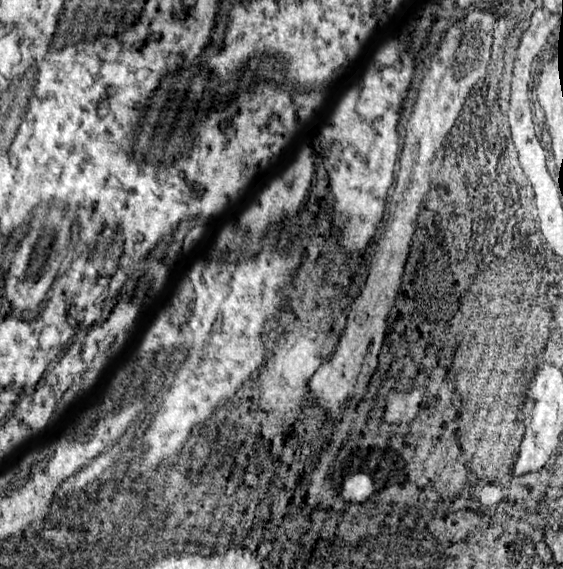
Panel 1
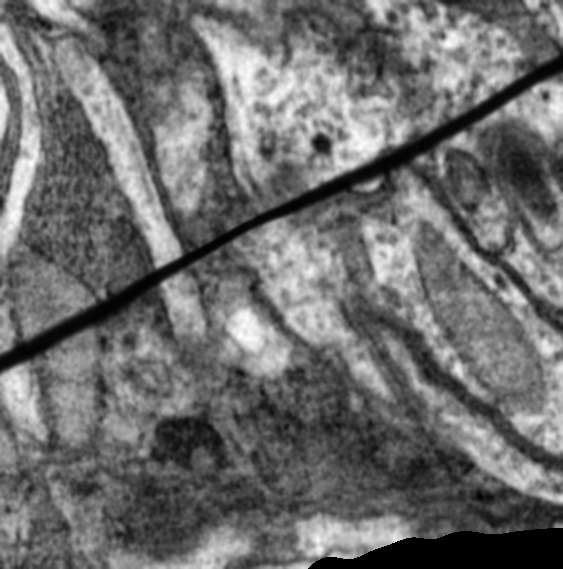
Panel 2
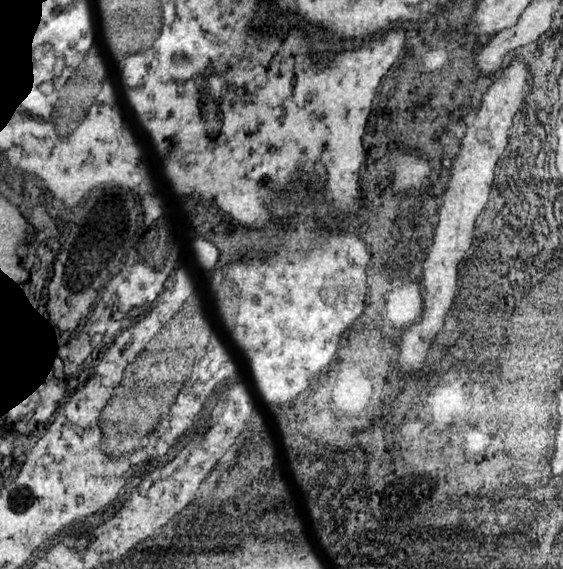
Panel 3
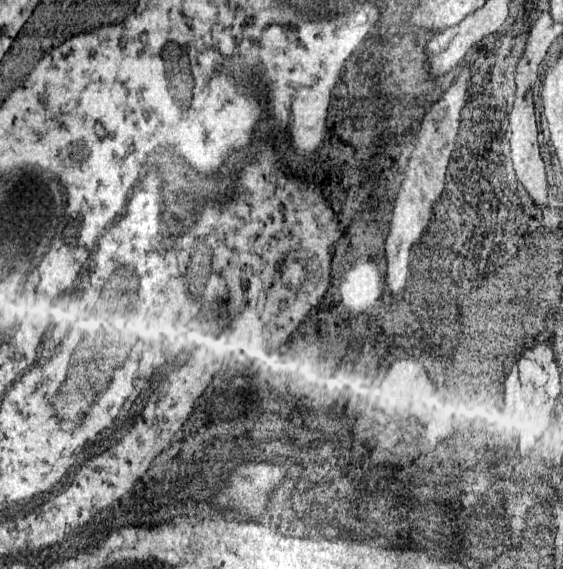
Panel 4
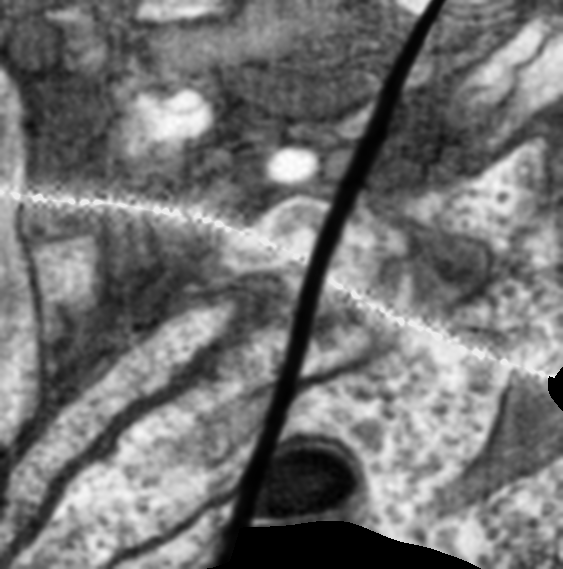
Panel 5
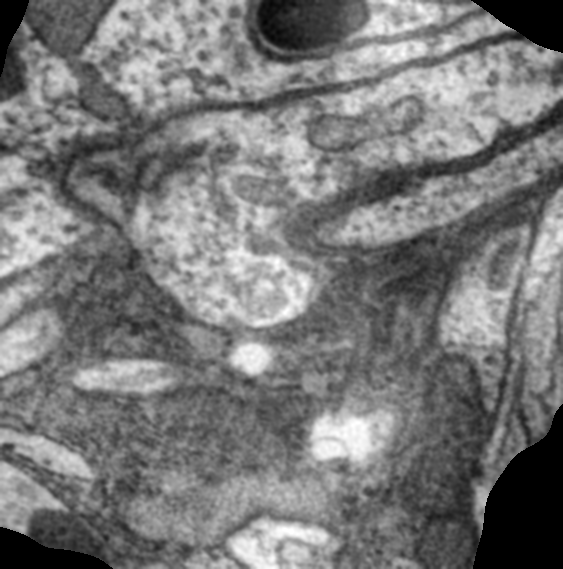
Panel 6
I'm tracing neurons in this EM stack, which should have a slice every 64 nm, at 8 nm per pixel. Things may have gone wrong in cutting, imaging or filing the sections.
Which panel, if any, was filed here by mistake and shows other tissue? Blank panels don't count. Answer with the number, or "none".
none

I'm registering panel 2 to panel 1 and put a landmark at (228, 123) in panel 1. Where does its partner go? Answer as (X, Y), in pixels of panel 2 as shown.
(354, 85)

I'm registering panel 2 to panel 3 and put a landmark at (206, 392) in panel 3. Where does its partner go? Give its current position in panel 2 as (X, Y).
(428, 336)

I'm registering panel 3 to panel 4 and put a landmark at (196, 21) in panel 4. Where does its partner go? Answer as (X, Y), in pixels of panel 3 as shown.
(229, 46)

